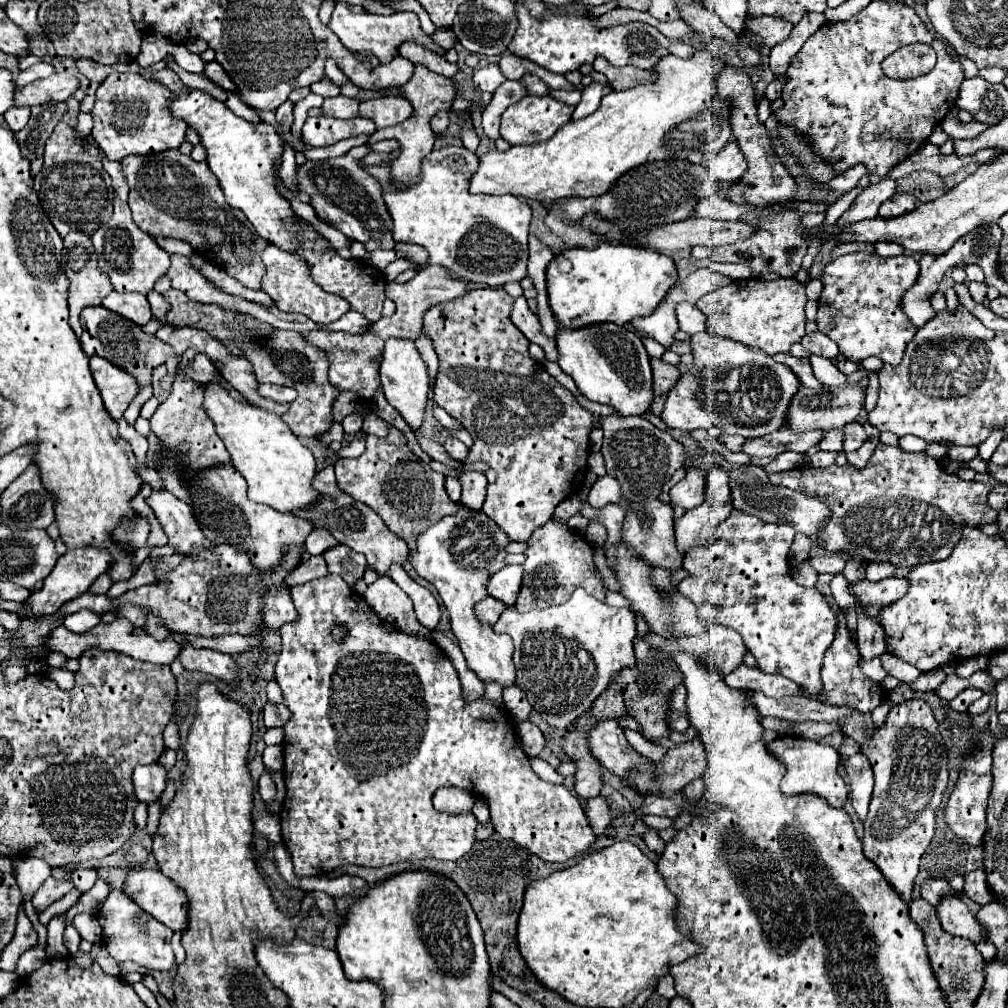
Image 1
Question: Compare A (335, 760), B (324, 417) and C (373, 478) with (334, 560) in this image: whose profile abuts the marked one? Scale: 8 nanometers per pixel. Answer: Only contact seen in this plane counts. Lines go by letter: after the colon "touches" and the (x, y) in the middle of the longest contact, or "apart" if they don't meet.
A: touches (339, 577)
B: apart
C: apart

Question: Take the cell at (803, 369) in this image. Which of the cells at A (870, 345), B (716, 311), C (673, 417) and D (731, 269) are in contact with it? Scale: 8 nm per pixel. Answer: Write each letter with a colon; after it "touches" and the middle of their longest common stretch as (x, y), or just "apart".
A: apart
B: touches (780, 352)
C: touches (790, 369)
D: apart

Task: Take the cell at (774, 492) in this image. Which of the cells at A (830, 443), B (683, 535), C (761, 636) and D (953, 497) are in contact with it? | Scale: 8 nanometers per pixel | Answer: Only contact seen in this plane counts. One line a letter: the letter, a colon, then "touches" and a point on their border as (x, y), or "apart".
A: apart
B: touches (730, 491)
C: touches (765, 520)
D: touches (806, 494)

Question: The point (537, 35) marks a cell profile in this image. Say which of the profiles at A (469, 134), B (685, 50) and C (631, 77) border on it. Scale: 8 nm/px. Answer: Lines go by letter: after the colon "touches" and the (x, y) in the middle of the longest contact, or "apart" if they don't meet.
A: apart
B: touches (668, 47)
C: touches (620, 66)

